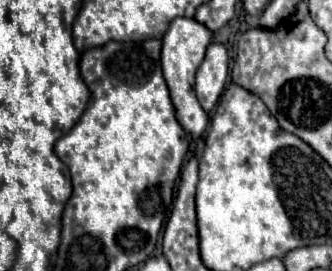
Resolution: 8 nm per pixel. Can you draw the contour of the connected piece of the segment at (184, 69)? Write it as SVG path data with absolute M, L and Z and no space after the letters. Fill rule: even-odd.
M174 18L162 38L160 64L162 64L164 80L170 88L170 98L176 108L178 122L182 124L182 128L186 132L190 132L196 138L204 132L204 128L208 124L208 114L202 110L202 106L198 104L198 98L194 94L194 74L196 74L200 62L204 60L206 48L212 44L212 36L214 36L212 30L208 30L202 22L198 22L194 18Z

